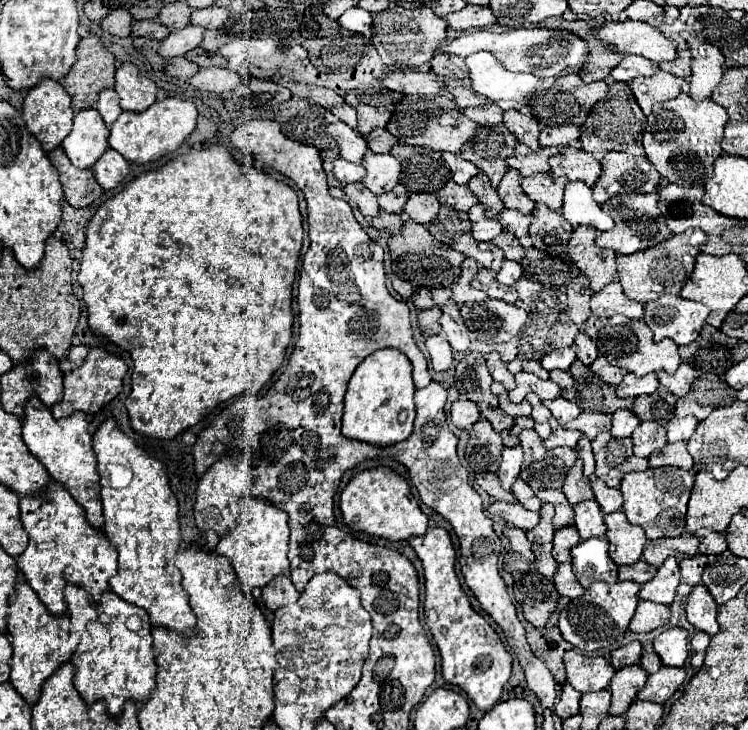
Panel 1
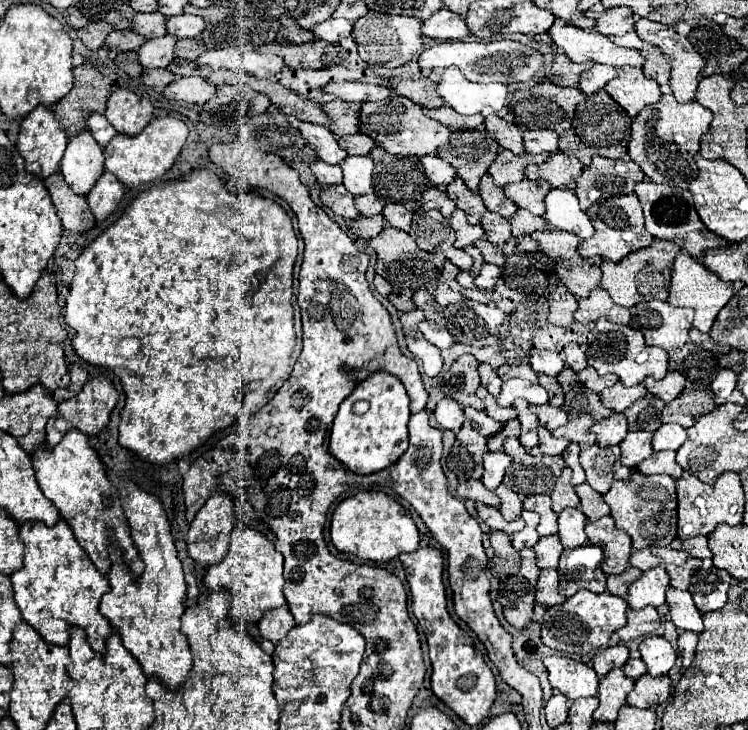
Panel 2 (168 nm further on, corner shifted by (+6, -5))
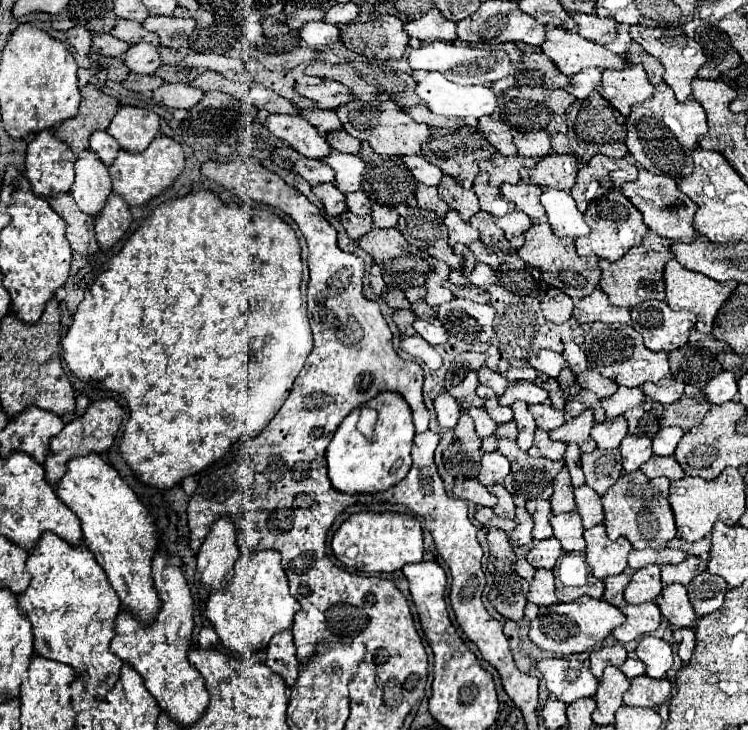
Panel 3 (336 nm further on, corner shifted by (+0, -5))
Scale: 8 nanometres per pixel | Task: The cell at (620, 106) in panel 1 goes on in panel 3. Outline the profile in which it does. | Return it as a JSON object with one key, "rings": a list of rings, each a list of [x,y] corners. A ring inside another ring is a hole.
{"rings":[[[592,92],[586,100],[576,100],[568,110],[568,132],[552,134],[552,150],[558,154],[572,154],[578,162],[586,164],[592,156],[604,154],[608,158],[622,158],[626,154],[626,118],[608,104],[598,92]]]}

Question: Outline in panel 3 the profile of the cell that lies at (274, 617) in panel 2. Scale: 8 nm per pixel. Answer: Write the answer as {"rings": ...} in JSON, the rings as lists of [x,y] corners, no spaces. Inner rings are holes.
{"rings":[[[284,630],[276,634],[270,640],[270,646],[266,650],[266,664],[270,670],[282,676],[286,686],[294,686],[298,678],[298,660],[296,660],[296,650],[292,644],[292,632]]]}

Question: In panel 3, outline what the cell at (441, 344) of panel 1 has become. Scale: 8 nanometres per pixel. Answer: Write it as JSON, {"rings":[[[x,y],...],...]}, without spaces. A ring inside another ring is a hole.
{"rings":[[[420,336],[402,338],[400,350],[404,350],[406,354],[410,354],[414,360],[422,360],[430,370],[438,370],[442,366],[440,354],[424,338],[420,338]]]}

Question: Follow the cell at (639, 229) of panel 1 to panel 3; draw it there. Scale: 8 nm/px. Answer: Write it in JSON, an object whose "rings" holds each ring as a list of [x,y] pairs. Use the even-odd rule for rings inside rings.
{"rings":[[[614,190],[610,194],[604,194],[596,200],[592,200],[584,212],[584,220],[590,226],[590,234],[586,238],[576,238],[576,254],[580,256],[598,256],[604,260],[620,260],[630,246],[638,246],[646,234],[646,224],[642,222],[642,214],[624,198],[620,190]]]}

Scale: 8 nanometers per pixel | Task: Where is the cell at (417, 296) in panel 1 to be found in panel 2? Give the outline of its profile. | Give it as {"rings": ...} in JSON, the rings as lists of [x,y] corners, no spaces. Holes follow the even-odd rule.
{"rings":[[[410,288],[402,290],[400,294],[390,294],[388,298],[390,298],[390,302],[392,302],[398,310],[402,310],[402,312],[408,312],[408,310],[414,310],[414,308],[416,308],[416,304],[412,302],[412,290],[410,290]]]}

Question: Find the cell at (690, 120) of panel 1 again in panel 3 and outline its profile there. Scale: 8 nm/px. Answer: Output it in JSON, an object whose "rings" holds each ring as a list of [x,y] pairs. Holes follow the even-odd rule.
{"rings":[[[662,82],[656,86],[650,100],[632,106],[632,112],[626,118],[626,130],[626,148],[636,158],[636,164],[652,174],[666,174],[680,182],[694,170],[690,154],[698,146],[698,138],[708,132],[708,126],[706,112],[694,98],[688,102],[678,102],[672,88]]]}

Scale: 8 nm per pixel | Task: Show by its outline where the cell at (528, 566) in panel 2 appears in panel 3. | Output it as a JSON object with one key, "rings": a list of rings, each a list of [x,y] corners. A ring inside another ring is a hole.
{"rings":[[[516,550],[516,556],[518,556],[518,560],[516,560],[516,566],[514,566],[514,572],[516,572],[516,574],[520,574],[520,578],[524,578],[524,580],[532,582],[532,578],[534,578],[534,572],[536,572],[536,570],[526,562],[524,554],[518,554],[518,550]]]}

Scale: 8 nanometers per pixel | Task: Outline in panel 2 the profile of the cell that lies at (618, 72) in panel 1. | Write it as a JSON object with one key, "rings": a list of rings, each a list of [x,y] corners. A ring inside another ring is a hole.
{"rings":[[[594,64],[590,70],[582,72],[582,78],[580,78],[580,90],[590,96],[594,92],[598,92],[600,88],[606,86],[606,82],[610,82],[614,76],[616,76],[618,68],[614,66],[604,66],[604,64]]]}

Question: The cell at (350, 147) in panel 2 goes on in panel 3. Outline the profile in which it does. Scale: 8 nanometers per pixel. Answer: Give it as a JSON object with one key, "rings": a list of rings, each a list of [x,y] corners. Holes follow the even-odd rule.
{"rings":[[[334,130],[324,134],[324,138],[330,142],[330,146],[338,152],[346,152],[346,154],[358,154],[360,152],[360,140],[346,134],[344,130]]]}

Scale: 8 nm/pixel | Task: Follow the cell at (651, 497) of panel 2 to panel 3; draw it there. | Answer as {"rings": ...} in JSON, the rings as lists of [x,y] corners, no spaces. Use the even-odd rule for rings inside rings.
{"rings":[[[640,470],[622,474],[614,486],[602,496],[604,506],[604,526],[610,540],[618,540],[620,536],[628,538],[632,548],[666,548],[666,544],[676,536],[674,516],[668,504],[668,478],[648,480]]]}

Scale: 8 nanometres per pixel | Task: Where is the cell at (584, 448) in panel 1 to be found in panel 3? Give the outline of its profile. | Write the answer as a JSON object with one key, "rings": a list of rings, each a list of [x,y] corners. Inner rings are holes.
{"rings":[[[568,444],[562,460],[564,460],[566,470],[570,470],[572,486],[574,486],[574,488],[582,486],[582,484],[584,484],[584,474],[582,474],[582,468],[580,468],[580,448],[578,448],[576,444]]]}

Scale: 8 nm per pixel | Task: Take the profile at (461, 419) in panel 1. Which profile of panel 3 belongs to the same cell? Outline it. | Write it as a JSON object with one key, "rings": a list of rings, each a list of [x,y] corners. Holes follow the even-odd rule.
{"rings":[[[448,392],[434,398],[434,410],[436,410],[436,420],[438,420],[440,428],[452,430],[456,426],[458,418],[460,418],[460,406]]]}

